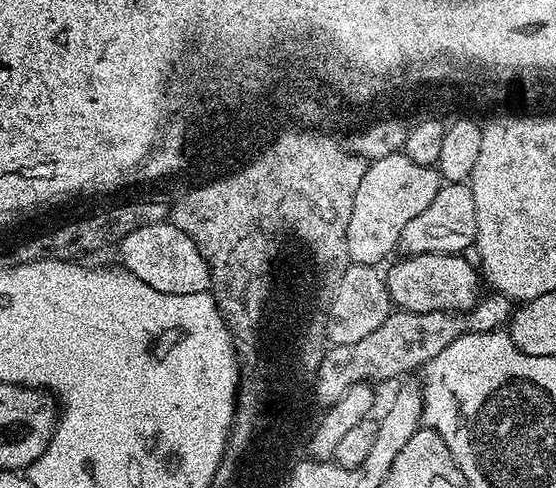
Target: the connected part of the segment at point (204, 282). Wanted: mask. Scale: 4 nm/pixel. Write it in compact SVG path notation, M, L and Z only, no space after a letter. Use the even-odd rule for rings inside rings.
M170 221L146 222L117 244L122 266L145 285L161 293L201 293L212 286L211 268L198 246Z

